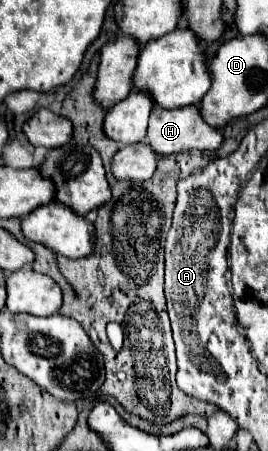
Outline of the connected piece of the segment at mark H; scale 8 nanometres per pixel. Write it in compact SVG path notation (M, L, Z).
M199 105L195 107L179 107L175 111L163 111L161 107L153 107L151 119L149 119L149 131L147 131L147 143L151 149L159 155L169 153L181 153L181 151L215 151L225 141L223 131L211 127L209 123L203 123L203 115L199 115Z

